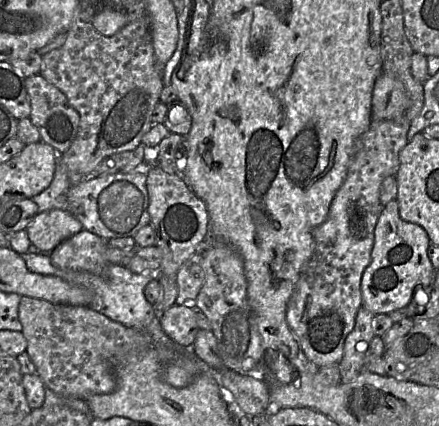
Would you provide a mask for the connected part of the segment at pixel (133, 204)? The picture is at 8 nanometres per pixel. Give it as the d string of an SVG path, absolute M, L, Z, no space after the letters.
M59 154L51 184L31 199L37 204L39 213L53 209L66 211L81 222L84 230L107 242L113 238L134 237L142 227L150 223L146 186L149 167L144 165L130 173L93 174L79 184L72 184Z

